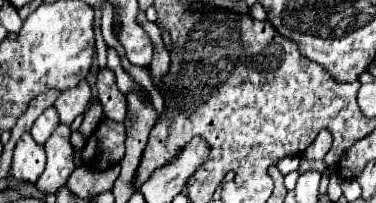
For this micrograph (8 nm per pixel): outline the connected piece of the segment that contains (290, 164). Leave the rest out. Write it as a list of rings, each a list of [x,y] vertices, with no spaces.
[[[288,156],[280,160],[276,166],[282,175],[287,175],[288,173],[295,171],[300,164],[300,156]]]

